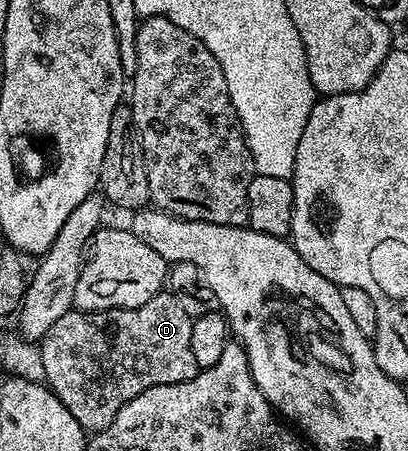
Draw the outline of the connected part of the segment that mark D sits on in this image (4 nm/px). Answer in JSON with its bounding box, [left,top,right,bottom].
[39,291,201,434]

